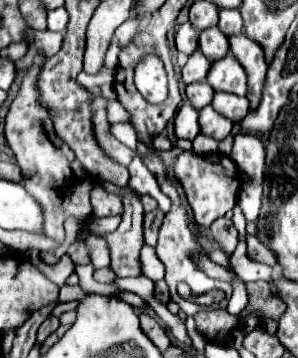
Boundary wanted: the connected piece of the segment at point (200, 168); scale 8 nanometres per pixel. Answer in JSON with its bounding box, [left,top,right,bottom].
[174,150,240,230]

